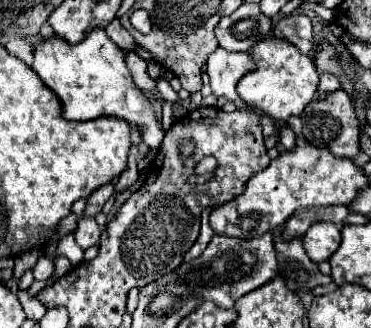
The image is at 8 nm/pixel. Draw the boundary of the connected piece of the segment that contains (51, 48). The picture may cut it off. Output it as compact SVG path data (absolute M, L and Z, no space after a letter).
M95 28L81 44L69 46L59 36L37 46L33 66L39 78L59 96L63 116L67 120L95 120L101 116L115 116L127 120L129 126L141 132L141 142L157 150L163 140L161 122L149 98L135 86L133 76L125 64L125 52L113 44L105 30Z

